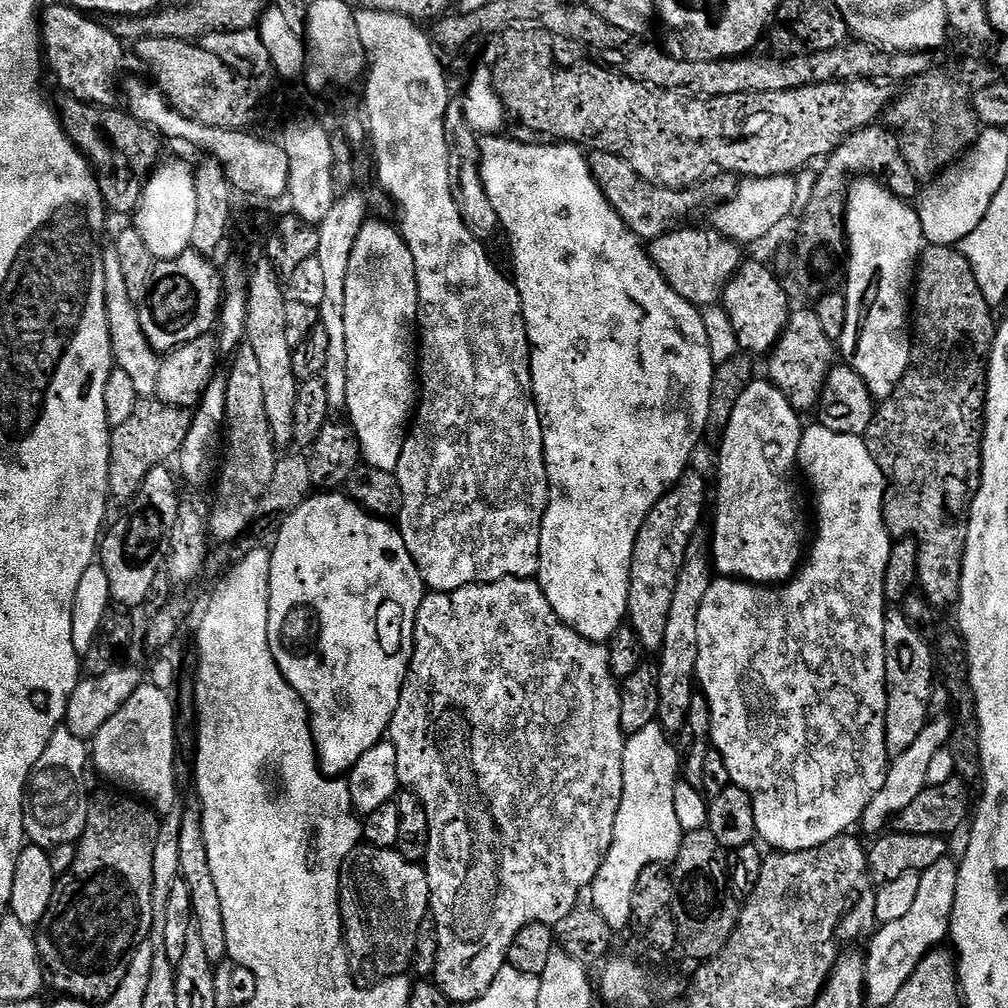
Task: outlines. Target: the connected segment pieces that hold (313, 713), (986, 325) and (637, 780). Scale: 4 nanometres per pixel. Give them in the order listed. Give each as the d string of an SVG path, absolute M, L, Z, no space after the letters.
M339 491L322 492L308 496L304 504L283 520L279 531L275 533L276 545L271 545L270 562L270 602L268 603L268 641L274 662L286 678L291 688L301 696L308 705L309 717L318 729L318 755L321 765L326 766L329 777L336 778L347 773L379 740L385 739L392 727L392 719L400 701L400 691L404 689L404 680L408 676L408 664L412 660L412 639L416 629L416 615L423 602L426 589L420 577L410 550L406 550L404 536L399 527L387 519L374 516L361 508L351 496Z
M942 244L925 247L920 254L920 263L914 277L914 331L911 333L910 366L904 377L897 382L894 394L890 394L890 398L875 409L875 416L866 433L866 443L870 454L874 458L874 462L878 462L886 481L884 525L888 527L888 535L893 538L913 536L916 539L914 560L964 560L966 538L968 537L968 516L972 512L972 498L975 496L980 482L980 451L984 445L984 403L988 397L988 353L994 335L992 312L994 312L993 305L986 302L986 298L974 278L974 270L963 252L955 247Z
M659 731L651 732L634 732L627 737L624 746L624 785L614 822L614 842L590 885L591 907L606 918L616 934L632 923L631 899L639 875L652 865L675 860L685 834L674 810L674 787L678 781L676 752L668 745L667 735Z

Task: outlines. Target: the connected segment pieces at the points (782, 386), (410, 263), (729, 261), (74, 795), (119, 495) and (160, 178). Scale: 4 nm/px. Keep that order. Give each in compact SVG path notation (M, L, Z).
M840 290L822 297L816 304L816 312L804 308L801 312L793 311L789 315L788 324L780 335L779 342L767 357L769 360L766 376L775 384L776 389L791 399L793 408L803 410L814 407L815 409L821 403L820 391L823 390L824 379L832 368L834 342L840 341L845 326L846 298Z
M369 219L361 228L346 275L346 310L345 310L345 352L344 361L344 404L348 407L347 423L356 431L356 441L360 444L360 455L363 463L374 470L386 470L395 473L398 458L402 458L402 446L410 431L410 421L418 404L418 321L420 319L420 303L418 302L418 286L416 285L416 267L414 254L410 254L410 246L403 235L395 227L383 224L380 220Z
M692 226L670 231L662 238L651 241L647 249L654 266L667 284L682 298L686 298L686 302L703 310L715 305L723 297L724 287L741 271L742 248L736 241L728 240L715 230L688 227Z
M58 730L50 738L50 742L46 746L46 750L42 754L42 758L38 758L38 766L36 771L28 779L28 791L24 797L24 835L35 847L51 850L62 846L63 844L76 844L80 839L80 835L84 832L86 826L86 814L88 813L88 805L90 803L90 793L83 786L83 771L90 765L90 748L85 741L74 738L74 734L70 734L66 730Z
M144 402L130 414L127 422L112 429L110 446L110 470L108 490L113 501L128 500L144 487L148 475L154 469L177 455L186 442L186 434L192 425L193 413L187 408L174 408L171 404Z
M172 160L169 164L161 163L143 181L143 192L140 198L140 204L136 207L134 213L134 227L138 234L146 241L146 246L150 249L150 254L157 262L161 260L173 260L189 251L192 247L191 234L194 233L195 222L195 204L196 204L196 177L194 175L193 165L183 164L180 160Z

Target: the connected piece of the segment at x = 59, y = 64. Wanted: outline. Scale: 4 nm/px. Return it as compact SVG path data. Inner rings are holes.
M67 3L64 4L56 4L53 8L45 7L42 12L42 19L40 21L40 39L42 41L42 52L46 57L46 68L53 72L56 75L56 80L58 83L64 87L63 91L67 93L67 95L73 96L75 100L82 100L85 104L94 104L98 108L110 108L113 107L117 102L116 99L121 99L122 96L122 80L120 84L120 71L124 68L124 48L126 48L125 41L120 40L117 36L108 29L103 23L100 24L99 19L93 18L91 15L85 14L80 11L78 8L74 8L69 6Z

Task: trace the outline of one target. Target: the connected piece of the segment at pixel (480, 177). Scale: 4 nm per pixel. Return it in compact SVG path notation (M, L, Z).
M449 103L448 112L444 115L444 125L446 126L446 142L448 143L448 161L450 162L450 190L454 194L454 202L458 206L459 213L462 214L465 226L481 242L488 242L495 232L499 231L499 220L494 212L494 206L490 203L490 194L486 194L484 185L484 174L482 171L482 140L464 113L463 103Z

